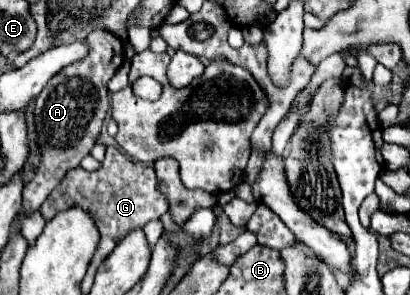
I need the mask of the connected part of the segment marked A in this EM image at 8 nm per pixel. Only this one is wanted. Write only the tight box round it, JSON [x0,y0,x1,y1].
[22,31,124,211]

